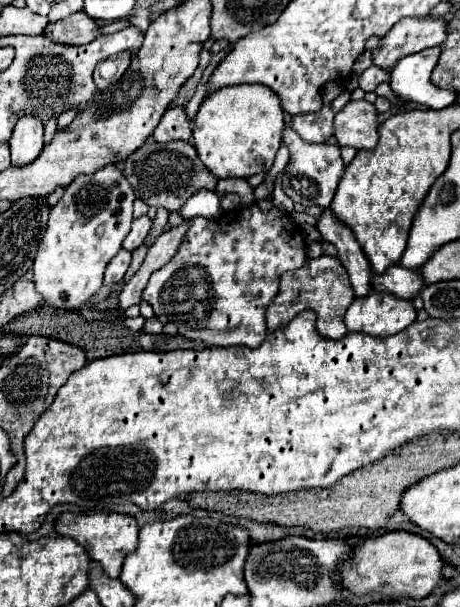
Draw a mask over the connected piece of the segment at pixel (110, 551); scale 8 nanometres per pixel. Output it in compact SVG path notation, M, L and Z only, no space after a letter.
M62 513L56 519L56 533L64 537L76 539L88 553L88 557L102 565L108 577L118 577L122 569L124 557L136 549L138 545L138 525L136 519L130 515L120 513L90 513L90 515L76 515L76 513Z

